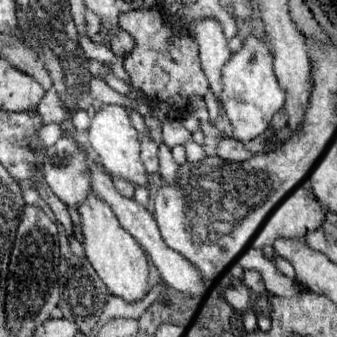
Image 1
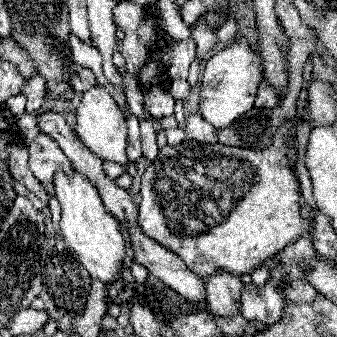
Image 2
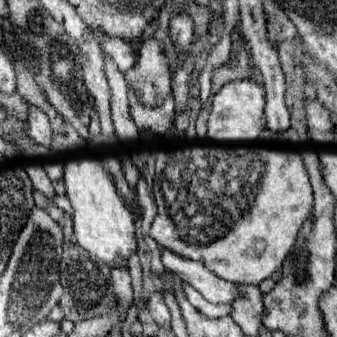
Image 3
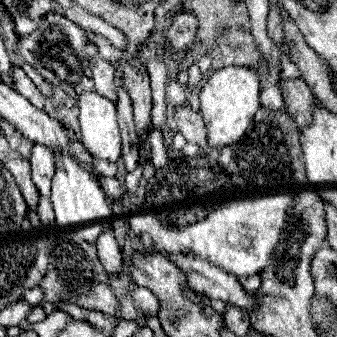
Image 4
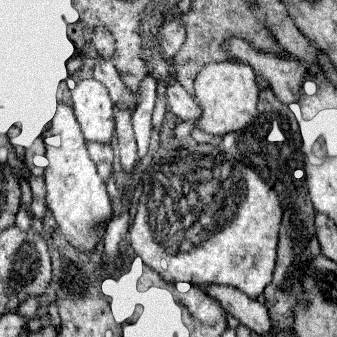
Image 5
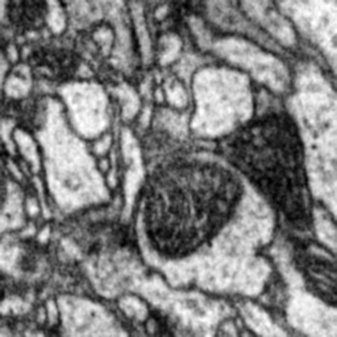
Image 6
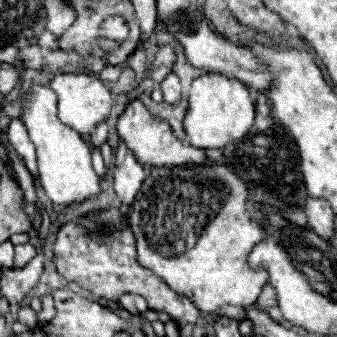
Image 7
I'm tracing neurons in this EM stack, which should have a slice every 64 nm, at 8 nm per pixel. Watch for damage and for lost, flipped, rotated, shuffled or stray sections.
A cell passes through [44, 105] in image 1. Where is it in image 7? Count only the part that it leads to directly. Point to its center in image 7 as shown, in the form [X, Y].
[9, 77]

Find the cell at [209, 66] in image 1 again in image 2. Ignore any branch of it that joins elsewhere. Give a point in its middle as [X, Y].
[205, 37]

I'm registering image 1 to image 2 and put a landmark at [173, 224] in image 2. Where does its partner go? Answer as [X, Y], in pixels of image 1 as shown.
[189, 236]

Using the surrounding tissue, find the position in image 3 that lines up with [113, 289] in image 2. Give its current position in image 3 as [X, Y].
[135, 286]

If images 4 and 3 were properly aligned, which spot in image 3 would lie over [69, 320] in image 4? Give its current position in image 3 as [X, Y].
[83, 333]

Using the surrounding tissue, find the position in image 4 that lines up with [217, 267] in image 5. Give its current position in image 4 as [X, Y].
[213, 247]

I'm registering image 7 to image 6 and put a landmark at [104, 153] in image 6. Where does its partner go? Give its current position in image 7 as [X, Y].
[99, 153]

